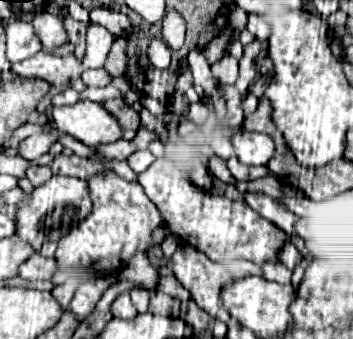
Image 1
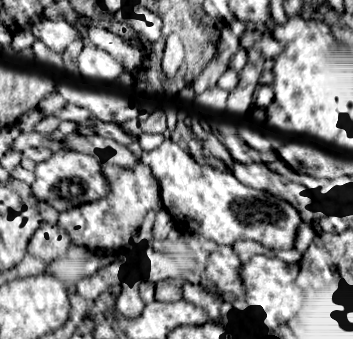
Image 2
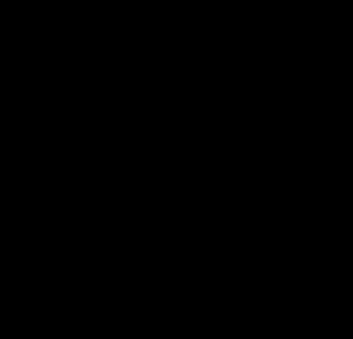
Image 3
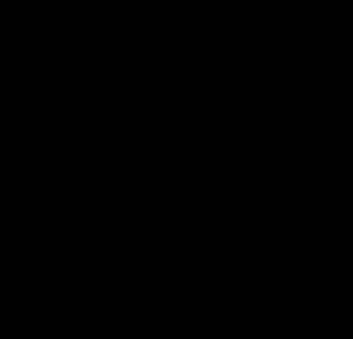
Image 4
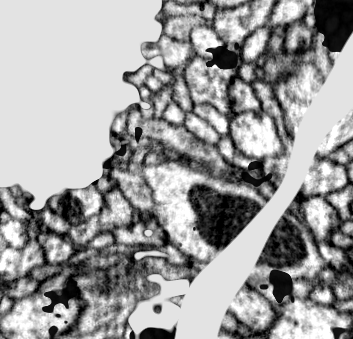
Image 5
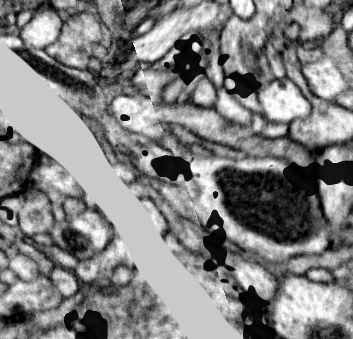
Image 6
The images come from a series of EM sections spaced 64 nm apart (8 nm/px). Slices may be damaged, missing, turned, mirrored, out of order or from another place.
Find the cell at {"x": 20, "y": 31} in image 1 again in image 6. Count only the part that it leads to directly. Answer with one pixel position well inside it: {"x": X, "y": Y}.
{"x": 75, "y": 46}

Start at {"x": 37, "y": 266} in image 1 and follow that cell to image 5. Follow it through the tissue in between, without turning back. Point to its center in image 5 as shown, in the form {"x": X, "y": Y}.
{"x": 58, "y": 250}

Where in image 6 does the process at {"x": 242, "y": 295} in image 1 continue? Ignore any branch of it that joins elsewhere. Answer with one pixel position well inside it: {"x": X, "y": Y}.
{"x": 319, "y": 317}

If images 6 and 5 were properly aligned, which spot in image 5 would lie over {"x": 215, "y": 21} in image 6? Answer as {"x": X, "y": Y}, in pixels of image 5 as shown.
{"x": 177, "y": 61}

